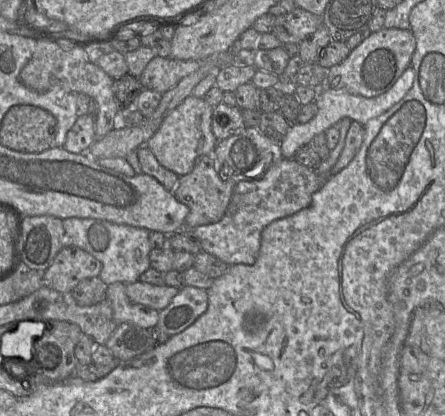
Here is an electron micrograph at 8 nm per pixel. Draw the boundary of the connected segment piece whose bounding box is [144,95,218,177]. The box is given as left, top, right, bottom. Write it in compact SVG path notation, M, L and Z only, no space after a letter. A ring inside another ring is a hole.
M188 96L162 121L155 134L146 143L157 161L179 177L190 173L196 160L204 155L213 155L218 143L211 129L213 108L203 98Z

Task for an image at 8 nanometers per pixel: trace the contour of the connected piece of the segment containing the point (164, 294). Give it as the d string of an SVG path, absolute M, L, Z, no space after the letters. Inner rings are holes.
M140 281L126 284L126 294L131 302L158 311L163 310L178 292L178 288L167 285L158 286Z

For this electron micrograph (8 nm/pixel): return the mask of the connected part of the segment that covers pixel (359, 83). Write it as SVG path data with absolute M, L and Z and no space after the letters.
M383 28L351 50L340 64L328 69L326 86L333 90L345 90L350 94L375 97L390 89L410 65L416 48L411 30Z

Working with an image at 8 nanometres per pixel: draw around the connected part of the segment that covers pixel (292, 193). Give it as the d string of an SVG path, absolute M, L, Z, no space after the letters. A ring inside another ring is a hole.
M282 158L269 168L261 179L235 184L224 216L218 222L198 226L192 229L192 232L200 241L202 251L212 254L228 265L254 264L259 254L263 229L277 219L308 207L312 195L326 179L315 169L308 168L293 158Z

